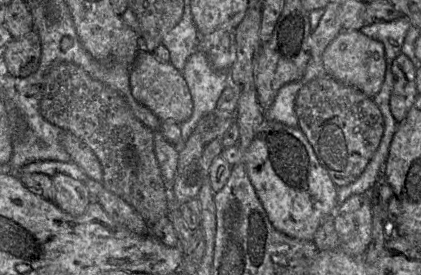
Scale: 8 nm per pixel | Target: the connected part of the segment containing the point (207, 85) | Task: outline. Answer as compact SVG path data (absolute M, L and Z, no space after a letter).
M200 51L194 52L187 59L181 75L188 86L193 108L190 118L178 124L181 137L174 145L178 153L184 148L201 117L216 108L217 101L229 81L228 73L214 71Z

